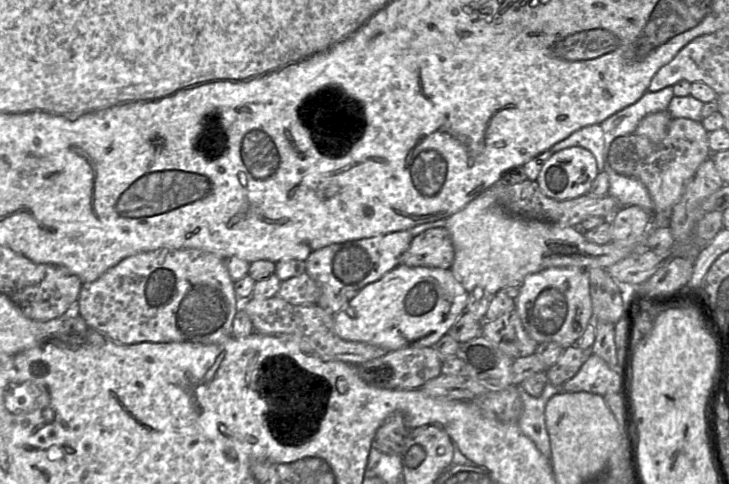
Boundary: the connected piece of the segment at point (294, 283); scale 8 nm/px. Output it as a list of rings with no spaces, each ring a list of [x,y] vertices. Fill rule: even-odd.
[[[307,274],[282,281],[277,295],[293,305],[316,304],[321,295],[318,284]]]

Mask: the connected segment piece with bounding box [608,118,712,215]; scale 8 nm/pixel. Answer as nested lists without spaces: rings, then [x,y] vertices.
[[[671,119],[667,135],[660,143],[635,133],[616,138],[610,146],[608,162],[618,174],[636,178],[645,185],[655,205],[653,215],[670,215],[700,165],[712,155],[708,137],[702,122]]]

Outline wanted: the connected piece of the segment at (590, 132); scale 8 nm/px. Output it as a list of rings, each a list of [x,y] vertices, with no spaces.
[[[600,124],[584,127],[572,133],[566,139],[554,144],[550,150],[556,153],[565,148],[578,146],[589,150],[597,161],[598,172],[605,170],[604,165],[604,132]]]

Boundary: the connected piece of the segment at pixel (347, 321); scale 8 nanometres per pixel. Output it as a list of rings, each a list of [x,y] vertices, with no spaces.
[[[397,265],[379,280],[363,287],[334,314],[334,331],[342,339],[358,341],[394,351],[403,348],[433,347],[466,311],[468,292],[450,269]]]

